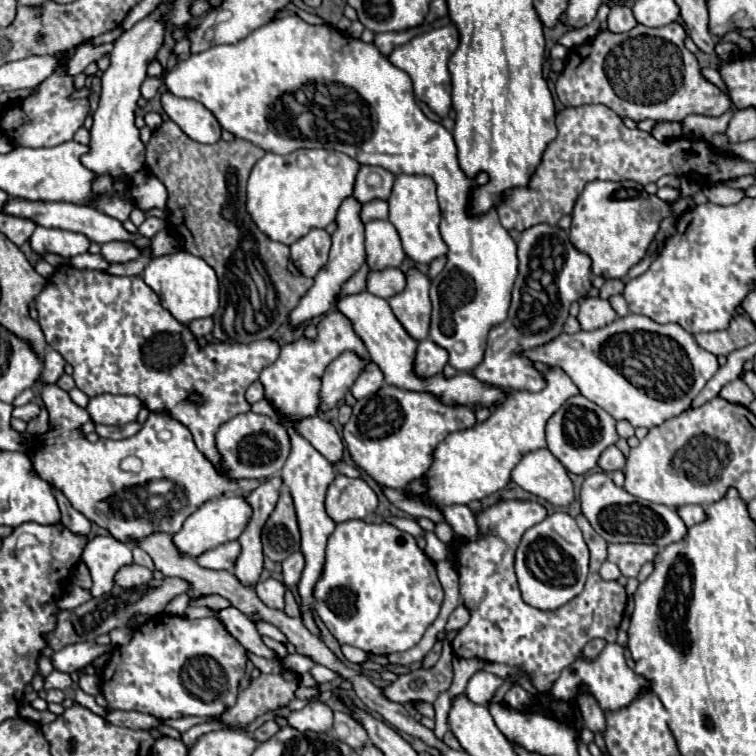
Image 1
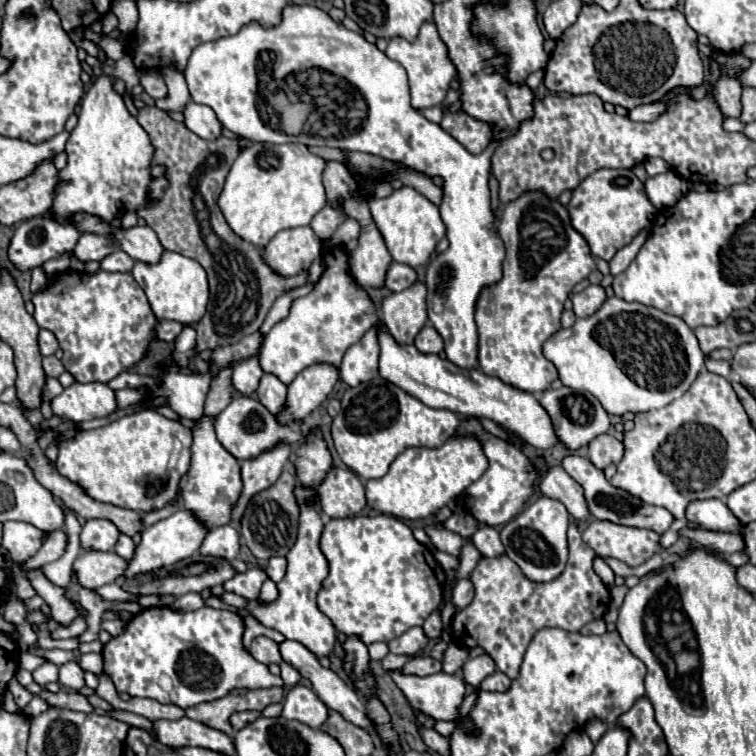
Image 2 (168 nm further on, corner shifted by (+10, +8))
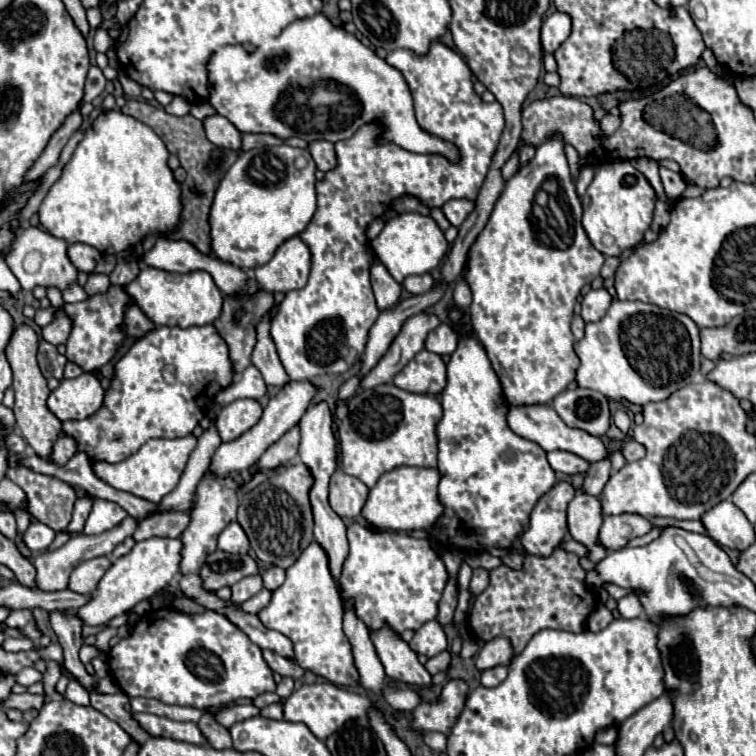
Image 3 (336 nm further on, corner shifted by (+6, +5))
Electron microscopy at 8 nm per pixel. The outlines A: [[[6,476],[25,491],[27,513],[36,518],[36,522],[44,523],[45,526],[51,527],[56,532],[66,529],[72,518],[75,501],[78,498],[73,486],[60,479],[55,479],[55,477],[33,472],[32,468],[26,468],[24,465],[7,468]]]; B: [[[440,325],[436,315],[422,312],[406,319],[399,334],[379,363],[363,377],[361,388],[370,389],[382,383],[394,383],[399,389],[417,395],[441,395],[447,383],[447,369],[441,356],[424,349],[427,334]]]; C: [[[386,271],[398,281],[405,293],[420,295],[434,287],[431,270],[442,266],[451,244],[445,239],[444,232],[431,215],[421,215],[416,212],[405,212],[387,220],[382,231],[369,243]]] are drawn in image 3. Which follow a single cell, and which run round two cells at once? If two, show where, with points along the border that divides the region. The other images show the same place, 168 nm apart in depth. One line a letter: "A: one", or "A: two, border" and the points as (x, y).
A: one
B: two, border (423, 349), (406, 365), (392, 381)
C: two, border (429, 273), (408, 275), (400, 283)

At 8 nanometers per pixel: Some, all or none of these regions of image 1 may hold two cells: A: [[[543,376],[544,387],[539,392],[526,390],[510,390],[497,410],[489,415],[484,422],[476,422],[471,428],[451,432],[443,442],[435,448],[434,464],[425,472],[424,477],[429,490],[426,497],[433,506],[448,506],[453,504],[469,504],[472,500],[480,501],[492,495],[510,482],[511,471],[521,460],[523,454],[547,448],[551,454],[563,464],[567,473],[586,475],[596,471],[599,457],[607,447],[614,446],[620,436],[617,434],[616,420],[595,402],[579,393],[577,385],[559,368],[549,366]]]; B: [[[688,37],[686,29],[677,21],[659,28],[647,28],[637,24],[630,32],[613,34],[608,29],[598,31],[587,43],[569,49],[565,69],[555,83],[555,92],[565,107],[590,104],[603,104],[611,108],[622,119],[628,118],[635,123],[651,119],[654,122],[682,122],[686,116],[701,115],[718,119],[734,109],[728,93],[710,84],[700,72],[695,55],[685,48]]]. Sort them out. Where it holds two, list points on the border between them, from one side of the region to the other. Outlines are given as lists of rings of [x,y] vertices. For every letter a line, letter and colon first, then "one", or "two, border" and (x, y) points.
A: two, border (579, 394), (567, 399), (546, 422), (546, 447)
B: one

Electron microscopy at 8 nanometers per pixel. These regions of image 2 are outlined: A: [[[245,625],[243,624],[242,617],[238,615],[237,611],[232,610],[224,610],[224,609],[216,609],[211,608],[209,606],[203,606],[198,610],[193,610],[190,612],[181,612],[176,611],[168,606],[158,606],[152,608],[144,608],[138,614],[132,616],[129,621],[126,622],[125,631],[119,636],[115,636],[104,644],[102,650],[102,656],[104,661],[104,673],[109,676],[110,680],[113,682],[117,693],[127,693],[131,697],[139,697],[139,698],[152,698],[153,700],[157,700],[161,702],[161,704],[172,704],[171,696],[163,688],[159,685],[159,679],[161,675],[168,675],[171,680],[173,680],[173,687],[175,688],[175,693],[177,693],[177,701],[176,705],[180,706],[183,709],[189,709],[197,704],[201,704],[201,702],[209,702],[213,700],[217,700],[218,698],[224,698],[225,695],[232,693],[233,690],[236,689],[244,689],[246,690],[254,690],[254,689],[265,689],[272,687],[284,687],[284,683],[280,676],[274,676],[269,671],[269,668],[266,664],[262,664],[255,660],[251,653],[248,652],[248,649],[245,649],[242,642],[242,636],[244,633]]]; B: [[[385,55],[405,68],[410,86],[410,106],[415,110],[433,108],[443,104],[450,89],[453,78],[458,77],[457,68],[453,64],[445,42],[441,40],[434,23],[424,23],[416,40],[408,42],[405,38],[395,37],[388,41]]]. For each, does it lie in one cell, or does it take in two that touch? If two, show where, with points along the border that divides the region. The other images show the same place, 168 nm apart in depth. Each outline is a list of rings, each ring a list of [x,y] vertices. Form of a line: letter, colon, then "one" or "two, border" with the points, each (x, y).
A: one
B: one

